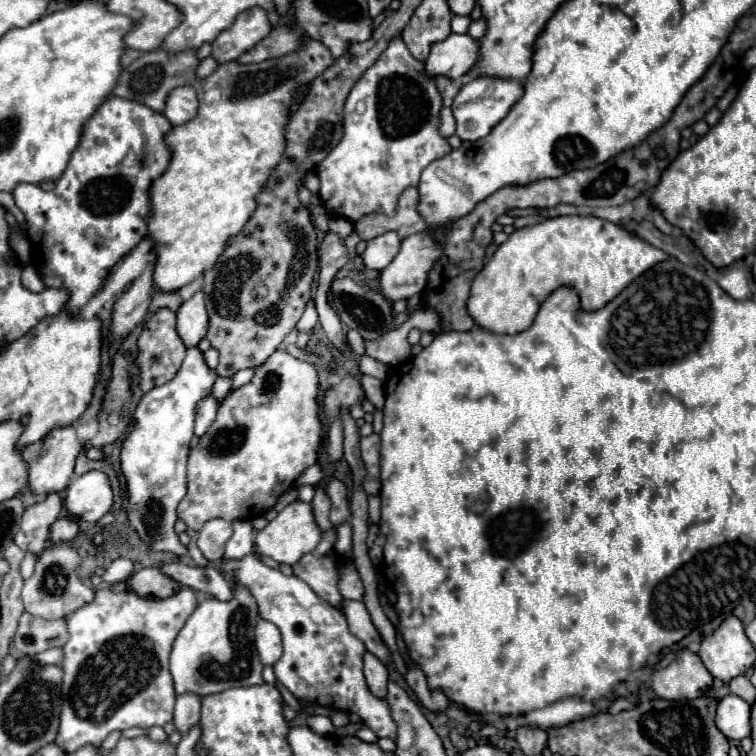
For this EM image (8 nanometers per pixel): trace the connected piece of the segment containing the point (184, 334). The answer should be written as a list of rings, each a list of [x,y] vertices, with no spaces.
[[[195,293],[177,311],[177,333],[185,347],[195,347],[207,333],[207,309],[203,293]]]

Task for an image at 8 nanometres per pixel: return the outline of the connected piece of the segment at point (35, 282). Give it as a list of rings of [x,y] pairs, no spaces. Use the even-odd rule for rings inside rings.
[[[29,265],[29,267],[23,267],[21,283],[23,283],[23,287],[25,287],[25,289],[35,291],[35,293],[39,293],[39,291],[43,291],[43,289],[45,289],[45,285],[43,285],[43,281],[41,281],[41,277],[39,277],[37,269],[35,269],[35,267],[31,267],[31,265]]]

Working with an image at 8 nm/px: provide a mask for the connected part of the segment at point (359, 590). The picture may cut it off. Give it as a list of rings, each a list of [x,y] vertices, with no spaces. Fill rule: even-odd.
[[[349,563],[349,565],[343,565],[339,569],[339,573],[341,573],[341,579],[339,579],[339,591],[341,591],[341,595],[345,599],[357,599],[357,601],[361,601],[365,589],[363,589],[363,581],[361,581],[357,569]]]

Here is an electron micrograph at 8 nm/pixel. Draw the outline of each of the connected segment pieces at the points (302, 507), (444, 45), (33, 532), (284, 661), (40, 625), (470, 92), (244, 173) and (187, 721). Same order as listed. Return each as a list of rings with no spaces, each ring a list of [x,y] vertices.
[[[293,501],[263,531],[257,531],[255,549],[265,557],[275,559],[277,563],[293,565],[301,559],[301,555],[311,553],[311,549],[315,549],[315,545],[321,541],[321,535],[323,533],[319,533],[319,525],[315,525],[315,515],[311,513],[311,505],[303,501]]]
[[[451,33],[445,41],[431,47],[431,55],[425,61],[429,75],[445,75],[449,79],[459,79],[475,67],[479,61],[479,41],[471,35]]]
[[[49,493],[41,503],[35,503],[25,509],[21,519],[21,529],[15,535],[15,545],[19,549],[39,555],[47,545],[47,535],[51,523],[63,511],[63,497],[59,493]]]
[[[247,555],[241,561],[223,561],[223,571],[227,579],[237,579],[237,583],[249,587],[257,599],[261,619],[267,619],[279,627],[283,635],[283,657],[275,663],[275,675],[299,701],[311,703],[311,705],[323,705],[323,707],[339,709],[347,713],[357,713],[377,737],[389,737],[389,739],[397,737],[397,725],[391,717],[387,699],[379,699],[367,689],[367,683],[363,677],[365,645],[349,631],[347,619],[341,613],[341,609],[331,607],[327,601],[315,595],[313,589],[299,577],[283,575],[279,569],[271,569],[263,565],[255,555]]]
[[[25,613],[19,621],[13,641],[23,655],[35,655],[53,647],[61,647],[63,641],[67,641],[65,617],[59,621],[43,621],[41,617],[31,617]]]
[[[477,77],[463,85],[453,101],[453,115],[457,119],[457,135],[463,141],[479,141],[489,135],[489,131],[509,113],[509,109],[521,99],[523,85],[519,81],[501,77]]]
[[[305,37],[303,47],[295,53],[255,65],[231,61],[201,81],[201,89],[197,93],[199,113],[195,119],[175,127],[167,135],[167,145],[173,149],[173,157],[167,171],[151,185],[153,211],[149,217],[149,239],[155,243],[155,251],[159,255],[153,273],[157,289],[177,291],[201,277],[215,265],[231,239],[245,227],[257,207],[255,197],[263,191],[269,175],[279,165],[287,147],[285,129],[291,115],[293,93],[311,85],[311,81],[319,77],[331,63],[331,51],[321,41]]]
[[[183,693],[183,695],[177,695],[173,723],[175,723],[177,731],[181,731],[183,735],[199,721],[201,701],[203,701],[203,697],[195,697],[195,693]]]

